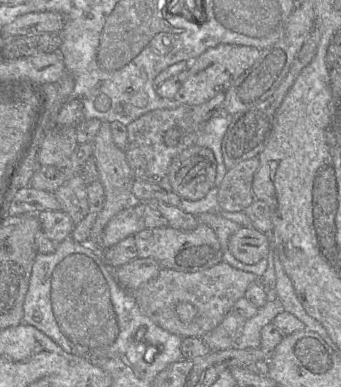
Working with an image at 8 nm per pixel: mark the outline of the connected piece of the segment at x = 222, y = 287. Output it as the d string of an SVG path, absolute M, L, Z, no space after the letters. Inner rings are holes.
M221 261L197 272L162 268L155 278L142 284L132 294L140 310L164 330L181 338L203 338L223 321L234 304L244 298L249 285L257 280L258 277L253 273L238 270ZM181 302L188 302L196 307L197 314L191 322L185 323L179 319L175 308Z

